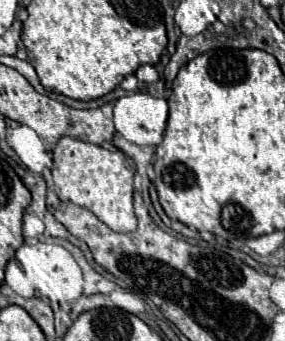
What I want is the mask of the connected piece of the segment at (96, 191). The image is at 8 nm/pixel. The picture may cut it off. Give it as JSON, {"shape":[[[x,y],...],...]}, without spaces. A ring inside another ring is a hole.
{"shape":[[[61,137],[53,149],[53,181],[57,185],[57,197],[61,201],[71,201],[87,211],[91,211],[99,221],[109,225],[117,233],[131,233],[137,227],[137,217],[133,211],[133,175],[135,165],[123,151],[109,151],[107,147],[93,145],[81,139]]]}

